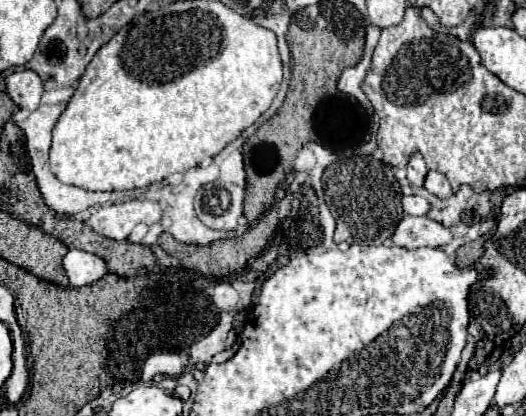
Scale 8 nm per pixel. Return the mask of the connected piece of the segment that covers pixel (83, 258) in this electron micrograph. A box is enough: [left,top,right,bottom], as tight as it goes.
[63,249,107,287]

